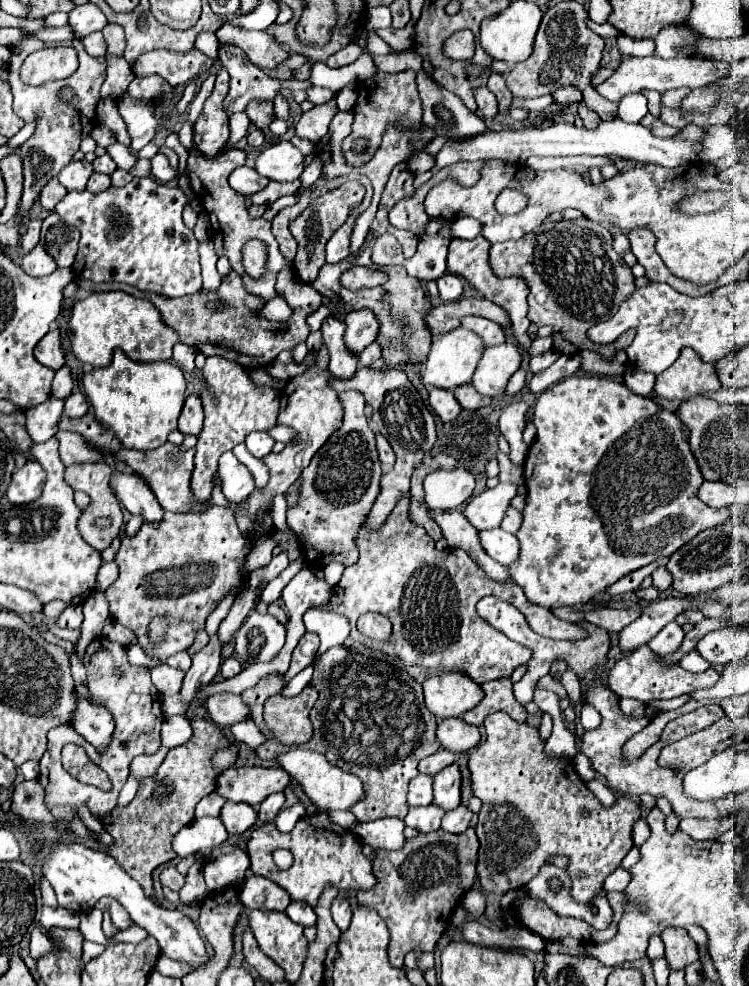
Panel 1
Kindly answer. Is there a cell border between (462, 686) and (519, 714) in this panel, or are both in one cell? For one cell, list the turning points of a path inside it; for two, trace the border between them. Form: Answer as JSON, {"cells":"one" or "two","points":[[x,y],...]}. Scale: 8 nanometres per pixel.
{"cells":"two","points":[[462,717],[465,712],[475,708],[484,698],[482,685]]}

